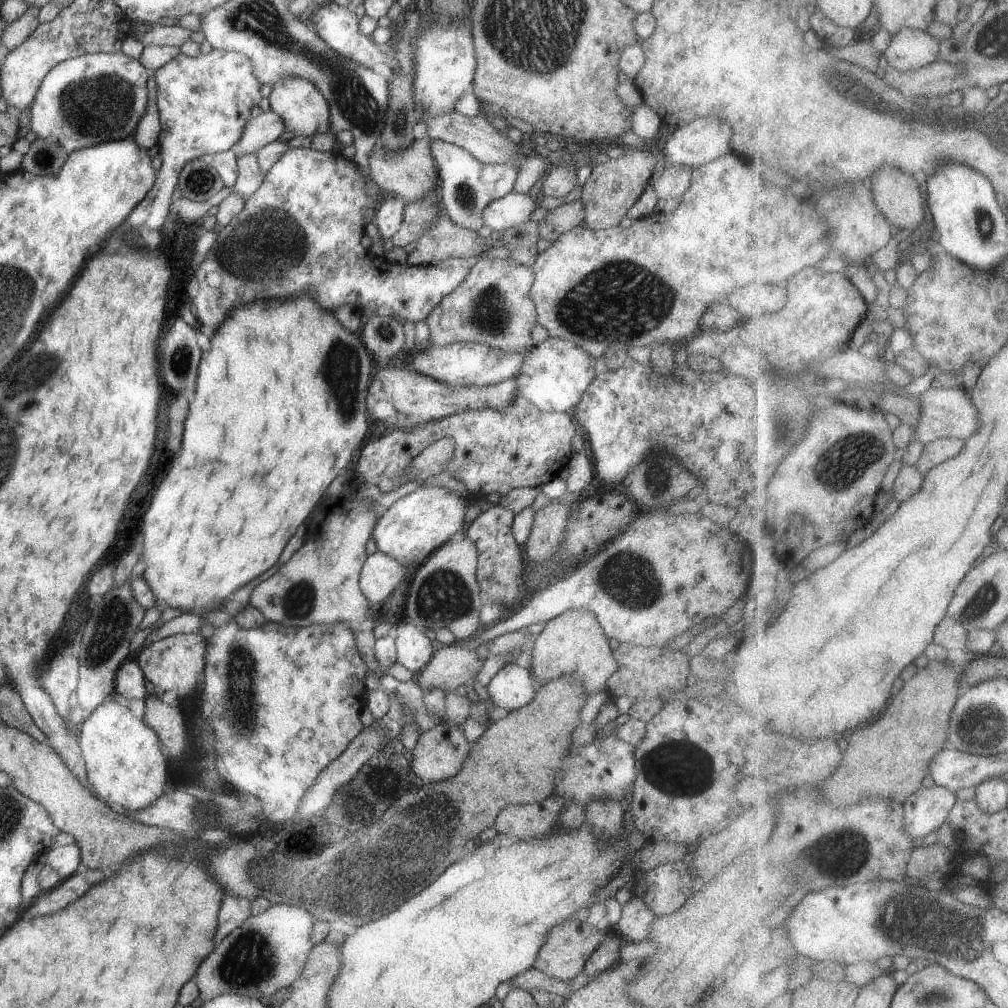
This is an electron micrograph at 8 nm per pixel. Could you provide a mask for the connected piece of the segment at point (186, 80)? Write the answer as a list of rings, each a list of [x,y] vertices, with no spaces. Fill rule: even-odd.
[[[212,50],[211,52],[200,53],[199,56],[189,57],[180,54],[164,64],[162,68],[155,70],[154,81],[156,82],[157,106],[162,125],[162,132],[158,138],[157,156],[162,160],[160,170],[156,171],[156,182],[150,189],[150,192],[138,202],[134,210],[126,216],[120,230],[152,230],[162,232],[163,224],[170,214],[170,204],[172,204],[172,194],[177,188],[179,174],[184,165],[191,160],[200,159],[204,154],[216,154],[233,149],[234,144],[240,140],[248,120],[250,120],[251,111],[254,106],[258,106],[262,100],[260,94],[261,84],[254,74],[252,61],[246,58],[244,54],[237,52],[222,52],[222,50]]]

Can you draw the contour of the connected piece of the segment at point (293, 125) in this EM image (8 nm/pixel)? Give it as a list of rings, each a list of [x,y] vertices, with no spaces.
[[[300,77],[279,79],[273,84],[268,99],[270,101],[270,111],[274,112],[274,114],[278,114],[278,116],[284,120],[286,131],[293,132],[295,136],[310,137],[315,134],[332,133],[332,130],[330,130],[330,106],[328,106],[328,100],[326,100],[326,97],[312,82]]]

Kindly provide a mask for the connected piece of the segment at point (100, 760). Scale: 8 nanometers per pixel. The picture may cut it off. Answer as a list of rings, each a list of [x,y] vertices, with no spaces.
[[[112,697],[107,698],[78,726],[78,737],[90,788],[95,796],[104,801],[112,810],[128,812],[143,809],[162,796],[168,778],[168,764],[167,757],[163,753],[164,748],[156,732],[144,722],[144,719],[139,720],[128,707],[120,705]]]

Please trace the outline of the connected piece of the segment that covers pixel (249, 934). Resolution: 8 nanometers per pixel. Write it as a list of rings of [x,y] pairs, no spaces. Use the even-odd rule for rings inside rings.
[[[274,903],[257,915],[250,915],[232,934],[215,945],[200,970],[200,998],[209,1001],[218,995],[272,997],[281,988],[289,988],[301,977],[314,945],[310,934],[315,924],[310,911],[298,905]]]

